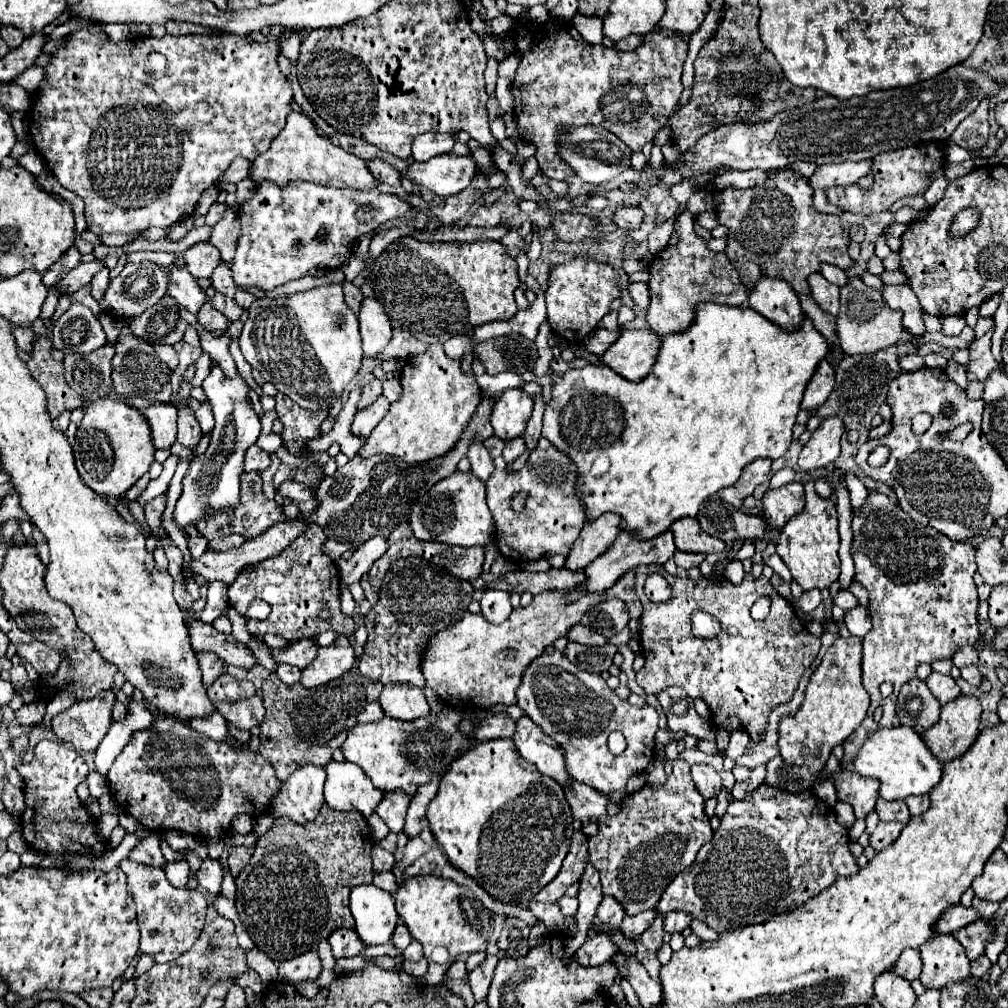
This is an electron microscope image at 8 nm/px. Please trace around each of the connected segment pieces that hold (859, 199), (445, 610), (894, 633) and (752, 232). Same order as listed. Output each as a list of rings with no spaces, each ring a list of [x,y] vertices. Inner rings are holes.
[[[924,144],[924,148],[922,146],[908,146],[908,148],[884,152],[884,154],[873,158],[874,182],[872,188],[860,189],[858,186],[828,188],[828,192],[826,192],[828,202],[842,208],[842,210],[852,210],[858,214],[878,214],[878,212],[890,208],[896,200],[900,200],[904,196],[924,194],[930,184],[928,182],[930,174],[942,166],[942,160],[946,160],[946,154],[942,152],[942,144]]]
[[[406,558],[390,566],[380,590],[380,602],[364,616],[368,642],[360,658],[362,676],[382,684],[414,684],[424,688],[424,674],[420,672],[420,656],[428,646],[430,636],[462,620],[468,604],[472,602],[474,588],[440,566],[422,560]],[[452,598],[452,602],[450,602]],[[456,598],[456,600],[454,600]]]
[[[870,492],[864,506],[856,512],[852,518],[854,528],[854,542],[852,542],[852,558],[856,564],[856,578],[864,584],[864,588],[870,594],[870,618],[872,628],[862,638],[864,642],[864,656],[862,656],[862,684],[866,692],[870,694],[870,710],[860,726],[860,730],[854,730],[854,734],[842,744],[844,746],[844,758],[840,760],[840,770],[846,770],[852,760],[856,758],[856,752],[866,736],[876,732],[878,728],[898,726],[900,720],[896,716],[896,698],[908,680],[916,678],[918,664],[926,662],[932,664],[934,660],[952,658],[954,652],[958,652],[964,646],[972,646],[978,652],[986,648],[986,636],[980,636],[978,630],[978,596],[976,596],[976,584],[972,580],[976,562],[974,562],[974,546],[968,542],[956,542],[948,540],[944,534],[936,532],[930,526],[922,526],[914,522],[896,502],[888,500],[884,494]],[[892,682],[894,692],[888,698],[880,698],[880,684]],[[882,706],[882,720],[876,724],[872,714],[874,710]]]
[[[770,170],[770,178],[756,188],[748,190],[736,190],[736,188],[726,188],[724,192],[716,194],[718,200],[718,222],[730,228],[728,234],[728,244],[726,244],[726,256],[730,258],[732,266],[738,270],[740,280],[744,286],[752,288],[754,282],[762,276],[778,276],[784,278],[786,282],[792,284],[792,288],[798,294],[808,294],[808,284],[806,278],[812,272],[820,270],[822,262],[836,264],[838,268],[846,270],[852,266],[852,260],[848,256],[848,232],[840,228],[838,216],[830,214],[820,214],[812,206],[812,188],[808,186],[808,178],[786,172],[786,170]]]

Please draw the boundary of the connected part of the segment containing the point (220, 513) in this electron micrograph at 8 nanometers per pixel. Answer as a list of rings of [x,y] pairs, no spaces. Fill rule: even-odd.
[[[246,472],[242,474],[242,488],[240,488],[240,506],[236,510],[216,510],[208,520],[202,520],[196,524],[198,532],[202,536],[206,536],[208,540],[218,536],[218,534],[232,534],[232,532],[238,532],[238,534],[244,534],[246,538],[252,538],[256,534],[262,534],[270,524],[276,524],[276,522],[282,522],[286,520],[286,516],[282,514],[282,508],[274,502],[274,500],[268,500],[262,492],[262,478],[258,472]]]

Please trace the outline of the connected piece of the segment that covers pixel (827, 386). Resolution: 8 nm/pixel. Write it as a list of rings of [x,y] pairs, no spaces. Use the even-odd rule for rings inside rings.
[[[824,360],[824,362],[820,362],[816,374],[812,376],[812,380],[806,386],[806,392],[802,398],[802,410],[820,408],[824,404],[824,400],[828,400],[832,388],[834,388],[834,368]]]

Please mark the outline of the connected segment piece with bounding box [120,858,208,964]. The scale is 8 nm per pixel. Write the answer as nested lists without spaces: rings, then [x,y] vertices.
[[[128,858],[120,862],[120,868],[128,876],[128,890],[134,894],[138,926],[140,926],[140,952],[152,956],[158,964],[170,962],[186,952],[198,938],[204,916],[206,916],[206,896],[202,890],[174,888],[162,868],[150,868],[148,864],[136,864]]]

